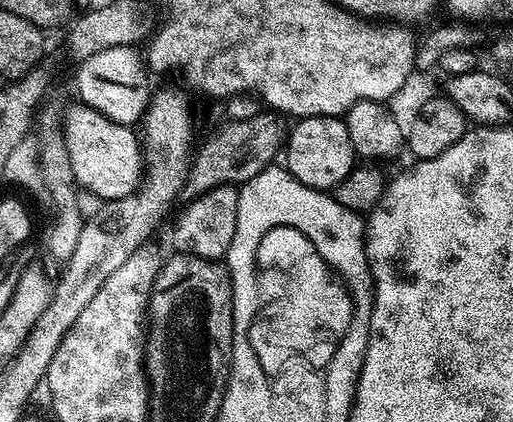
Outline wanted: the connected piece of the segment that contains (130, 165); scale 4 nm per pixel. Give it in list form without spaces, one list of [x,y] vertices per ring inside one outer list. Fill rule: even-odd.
[[[77,105],[65,111],[62,126],[68,144],[68,156],[72,160],[74,181],[83,191],[91,190],[101,200],[137,194],[144,179],[143,143],[139,135],[134,135],[129,125],[114,122],[91,106]]]

